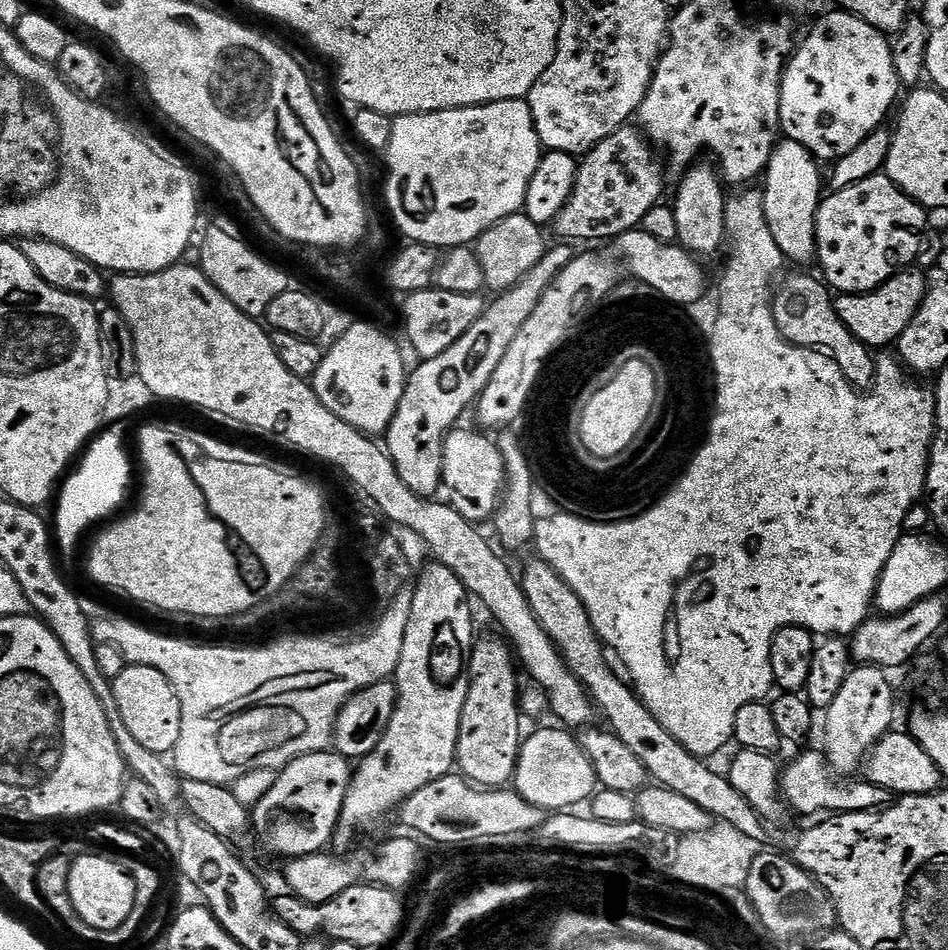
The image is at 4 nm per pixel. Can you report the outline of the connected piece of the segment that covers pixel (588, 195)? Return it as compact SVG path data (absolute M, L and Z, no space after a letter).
M625 126L614 130L610 138L602 138L602 142L579 161L572 196L554 221L559 239L564 242L612 242L622 234L639 229L646 214L661 203L664 176L666 168L658 159L657 149L639 127Z

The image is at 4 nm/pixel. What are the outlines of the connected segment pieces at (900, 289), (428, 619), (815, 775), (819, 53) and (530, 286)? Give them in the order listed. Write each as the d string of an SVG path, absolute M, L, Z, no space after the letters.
M905 270L889 278L882 286L869 292L846 292L835 297L838 318L870 350L884 348L887 344L895 345L899 341L902 330L910 326L914 314L922 306L928 289L928 277L923 271Z
M428 562L420 577L415 577L415 582L416 593L410 596L412 605L402 638L402 654L394 673L397 689L394 714L378 746L364 756L353 771L337 824L336 846L346 845L355 830L372 825L388 810L399 807L410 794L416 793L430 781L449 775L455 767L458 726L461 725L462 706L468 693L468 658L472 655L474 643L472 608L468 605L470 593L464 589L464 583L458 574L454 574L454 570L435 562Z
M819 751L804 752L789 768L782 772L782 796L787 807L804 816L820 814L839 814L842 812L875 811L881 807L889 807L894 800L894 794L884 787L874 786L865 780L858 782L848 778L838 778L828 766L827 759Z
M835 11L826 13L809 30L808 37L799 41L780 80L780 127L783 135L801 144L820 162L835 162L850 154L850 150L857 148L875 128L885 123L896 95L898 100L902 92L900 79L894 70L889 37L853 12Z
M564 242L557 245L557 248L549 247L538 266L527 272L515 286L499 293L496 301L485 307L478 322L474 322L450 350L442 350L438 358L420 360L405 379L402 402L398 402L398 410L386 433L386 451L398 470L398 478L402 478L414 494L432 498L437 495L436 491L441 491L445 436L461 423L460 415L479 400L494 370L498 370L498 362L502 362L506 350L510 350L510 342L518 338L518 330L526 326L526 318L530 318L534 306L542 302L542 294L546 294L554 278L558 278L572 260L573 249L568 249L571 247Z

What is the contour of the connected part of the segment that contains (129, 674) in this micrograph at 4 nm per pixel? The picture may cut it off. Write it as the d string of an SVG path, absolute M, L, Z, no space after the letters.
M128 664L111 683L114 701L122 720L126 722L126 730L130 730L130 734L134 734L134 739L141 746L146 746L146 750L154 750L154 754L159 756L171 753L182 734L182 710L178 694L166 674L150 666Z

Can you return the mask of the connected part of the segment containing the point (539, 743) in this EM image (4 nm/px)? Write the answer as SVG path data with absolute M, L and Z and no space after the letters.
M555 727L540 728L529 740L527 737L521 743L520 754L516 757L514 790L531 804L539 804L545 810L564 810L572 806L568 804L580 804L584 799L585 803L598 784L588 755L580 749L579 739L571 731Z

